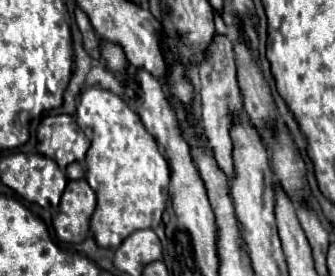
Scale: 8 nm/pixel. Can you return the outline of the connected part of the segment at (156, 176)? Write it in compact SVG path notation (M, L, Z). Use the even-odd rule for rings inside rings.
M101 87L83 89L79 96L76 110L76 121L80 129L92 137L89 151L85 157L85 179L97 195L97 207L91 215L90 230L101 247L117 249L125 237L129 237L137 229L155 229L161 223L161 215L167 203L167 187L169 187L169 165L157 149L153 135L149 135L141 123L141 117L123 101L119 95L105 91Z

